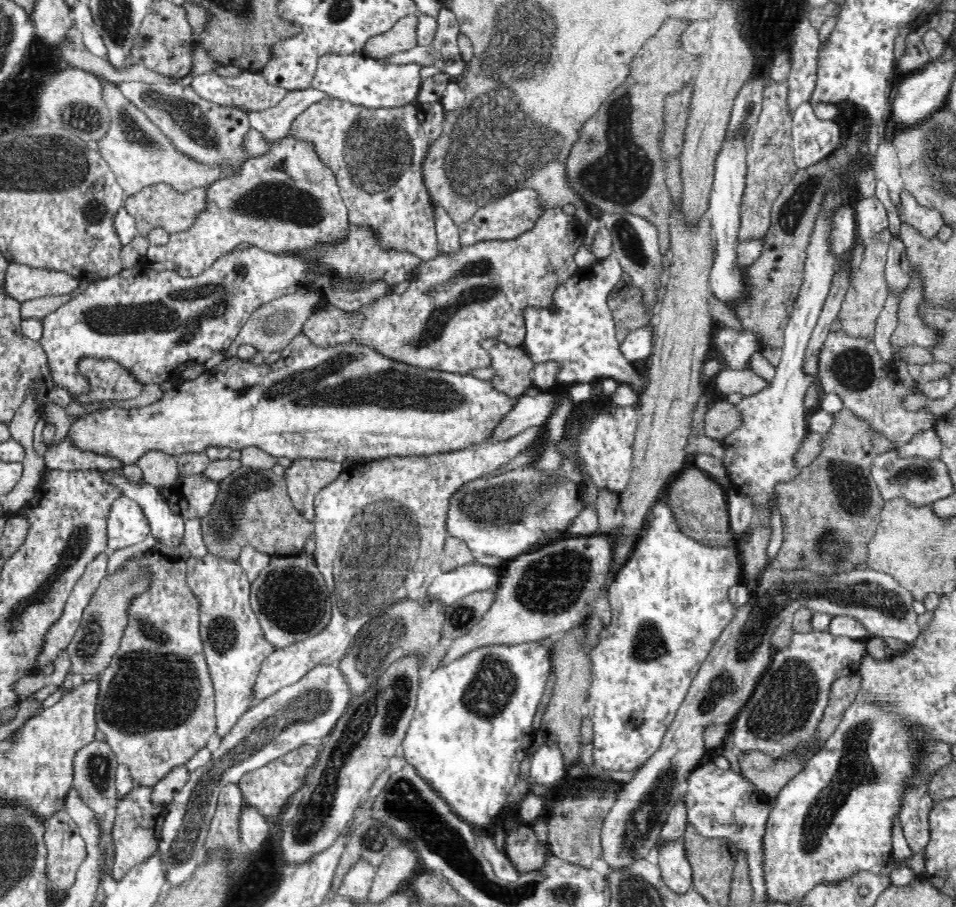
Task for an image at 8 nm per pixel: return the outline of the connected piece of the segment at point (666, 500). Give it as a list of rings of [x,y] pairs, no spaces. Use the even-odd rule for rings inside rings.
[[[665,489],[659,496],[659,499],[651,506],[650,520],[648,520],[648,528],[644,532],[644,536],[640,536],[635,544],[633,554],[628,558],[628,562],[616,572],[614,580],[607,587],[609,596],[610,609],[612,615],[605,620],[604,628],[600,630],[600,638],[597,639],[596,645],[587,652],[587,658],[591,662],[590,670],[590,688],[588,690],[584,711],[593,722],[593,766],[604,770],[622,770],[622,772],[630,772],[642,766],[646,759],[650,758],[650,754],[658,750],[659,743],[662,742],[662,736],[666,734],[667,727],[674,722],[674,716],[678,712],[678,706],[682,704],[682,700],[686,698],[690,684],[694,680],[695,674],[702,666],[702,662],[709,655],[714,643],[721,636],[721,632],[726,625],[734,618],[738,612],[728,599],[728,590],[736,584],[741,584],[742,567],[738,558],[737,549],[726,547],[712,547],[707,540],[696,540],[686,535],[678,525],[674,507],[670,503],[670,489]]]

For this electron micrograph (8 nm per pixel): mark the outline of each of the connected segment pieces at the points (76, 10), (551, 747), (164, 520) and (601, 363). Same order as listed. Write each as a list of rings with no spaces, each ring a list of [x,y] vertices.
[[[79,2],[72,9],[72,13],[74,25],[80,32],[82,41],[85,44],[84,48],[98,58],[106,58],[107,46],[103,43],[103,39],[92,18],[92,13],[86,4]]]
[[[544,744],[532,755],[529,782],[551,788],[568,775],[562,764],[562,753],[555,744]]]
[[[104,467],[99,468],[98,472],[103,474],[107,484],[116,485],[128,499],[141,505],[150,523],[150,535],[156,541],[173,547],[182,540],[185,520],[170,511],[168,503],[160,497],[156,487],[146,484],[144,480],[140,483],[130,483],[126,479],[126,473],[122,473],[122,468]]]
[[[614,254],[608,255],[606,258],[596,260],[594,263],[592,263],[588,267],[582,267],[577,270],[576,273],[573,274],[572,277],[567,278],[560,286],[558,286],[557,290],[554,292],[552,296],[552,308],[536,308],[532,306],[527,306],[526,308],[523,308],[523,321],[524,325],[526,325],[526,334],[525,334],[525,340],[524,343],[526,343],[526,347],[528,347],[527,354],[529,355],[529,358],[535,363],[535,364],[544,364],[548,362],[556,362],[561,366],[561,372],[557,375],[558,382],[567,382],[567,383],[579,383],[579,382],[588,382],[593,384],[594,380],[598,378],[603,379],[614,379],[616,382],[620,383],[628,383],[631,385],[632,389],[635,389],[638,392],[638,398],[640,398],[640,392],[644,394],[647,386],[647,378],[648,376],[644,377],[644,374],[636,368],[634,368],[634,365],[630,363],[628,360],[625,360],[623,358],[622,352],[620,351],[621,344],[617,340],[617,333],[615,330],[615,324],[612,320],[612,313],[610,313],[610,308],[608,307],[608,296],[610,296],[610,292],[616,288],[616,284],[620,282],[620,276],[622,276],[622,267],[619,265],[618,259],[615,257]]]

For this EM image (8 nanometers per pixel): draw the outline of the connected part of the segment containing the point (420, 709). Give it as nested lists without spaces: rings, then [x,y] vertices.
[[[532,639],[522,643],[490,643],[489,645],[486,643],[475,647],[474,650],[466,651],[447,663],[438,665],[425,674],[418,686],[417,704],[402,742],[402,753],[406,757],[406,762],[409,762],[417,770],[417,773],[467,822],[474,822],[474,825],[484,828],[485,825],[496,821],[502,812],[501,809],[506,802],[506,798],[508,798],[508,794],[512,792],[512,788],[516,785],[520,764],[526,758],[527,750],[534,739],[535,733],[532,731],[532,722],[534,722],[534,716],[536,716],[536,708],[540,704],[540,698],[544,696],[544,686],[546,686],[548,674],[552,672],[550,653],[552,651],[540,644],[540,639]]]

